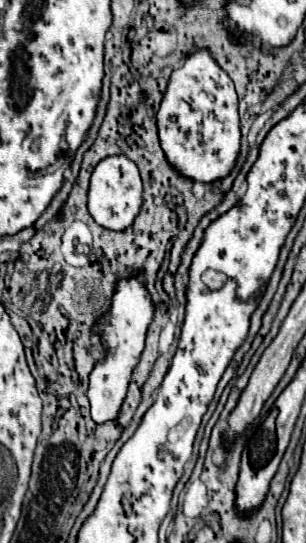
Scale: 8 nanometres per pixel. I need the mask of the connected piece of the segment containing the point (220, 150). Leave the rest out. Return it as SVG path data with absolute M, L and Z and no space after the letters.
M198 49L186 57L182 67L172 71L166 95L158 111L160 143L168 161L184 175L200 183L212 183L230 173L240 151L240 121L238 121L238 97L228 73L214 61L208 49Z

